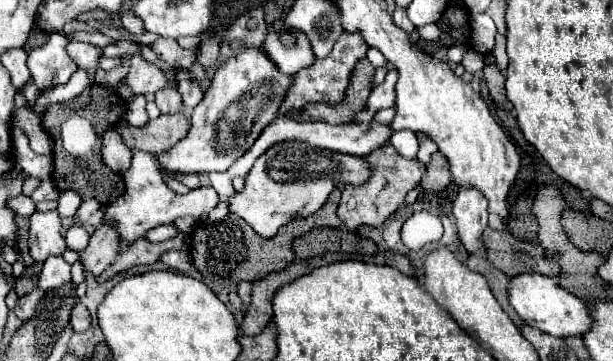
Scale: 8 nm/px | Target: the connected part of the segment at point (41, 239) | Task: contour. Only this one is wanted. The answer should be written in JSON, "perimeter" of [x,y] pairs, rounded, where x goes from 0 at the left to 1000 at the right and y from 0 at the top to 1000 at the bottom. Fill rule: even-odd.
{"perimeter":[[[91,582],[55,587],[49,598],[49,709],[59,726],[72,726],[78,709],[101,709],[108,693],[108,665],[98,648],[101,615]]]}

